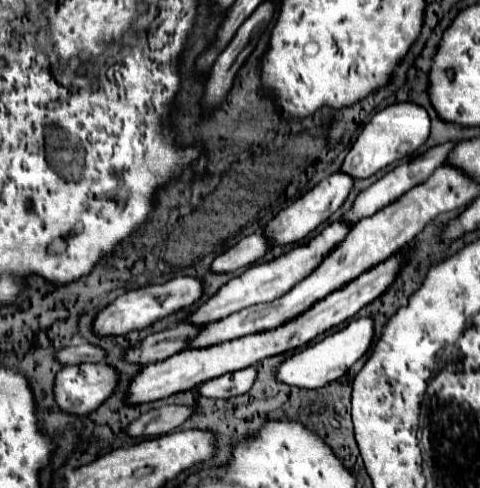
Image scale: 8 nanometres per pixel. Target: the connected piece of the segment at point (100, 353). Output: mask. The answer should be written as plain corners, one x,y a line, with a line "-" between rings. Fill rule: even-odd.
80,342
80,344
70,344
60,350
58,354
60,362
66,364
78,364
78,362
104,362
106,360
106,350
102,346
94,346
90,342

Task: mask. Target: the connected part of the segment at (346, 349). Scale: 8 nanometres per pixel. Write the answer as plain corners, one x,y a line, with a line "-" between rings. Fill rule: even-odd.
356,318
342,330
304,348
302,352
294,354
292,358
286,358
282,362
282,366
278,368
278,378
290,386
300,386
300,388
326,386
328,382
338,380
342,374
346,374
346,370
368,352
368,348
372,346
372,338
374,338
374,320
372,318

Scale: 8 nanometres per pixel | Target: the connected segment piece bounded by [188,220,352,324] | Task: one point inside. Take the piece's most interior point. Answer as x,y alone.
260,283

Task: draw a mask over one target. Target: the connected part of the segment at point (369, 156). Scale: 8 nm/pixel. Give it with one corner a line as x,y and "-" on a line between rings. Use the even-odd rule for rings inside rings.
402,102
402,104
392,104
384,110
380,110
362,130
354,146
350,148
342,172
354,176
354,178
368,178
376,174
378,170
386,168
388,164
402,160
406,156
412,156
430,136
430,116
428,112
414,104
414,102

